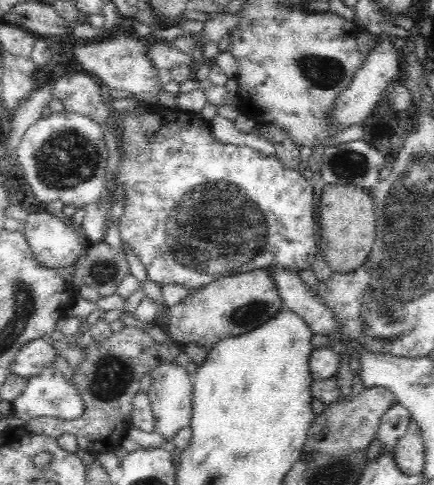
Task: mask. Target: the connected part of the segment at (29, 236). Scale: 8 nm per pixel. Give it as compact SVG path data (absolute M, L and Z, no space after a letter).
M49 210L29 212L28 218L20 226L35 260L45 268L63 268L75 265L85 254L85 243L69 225L68 219L60 213Z

